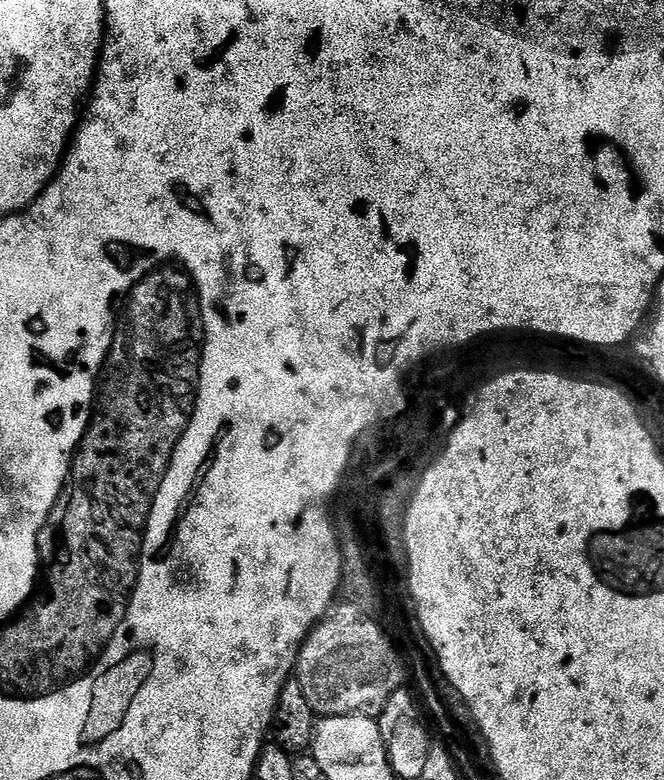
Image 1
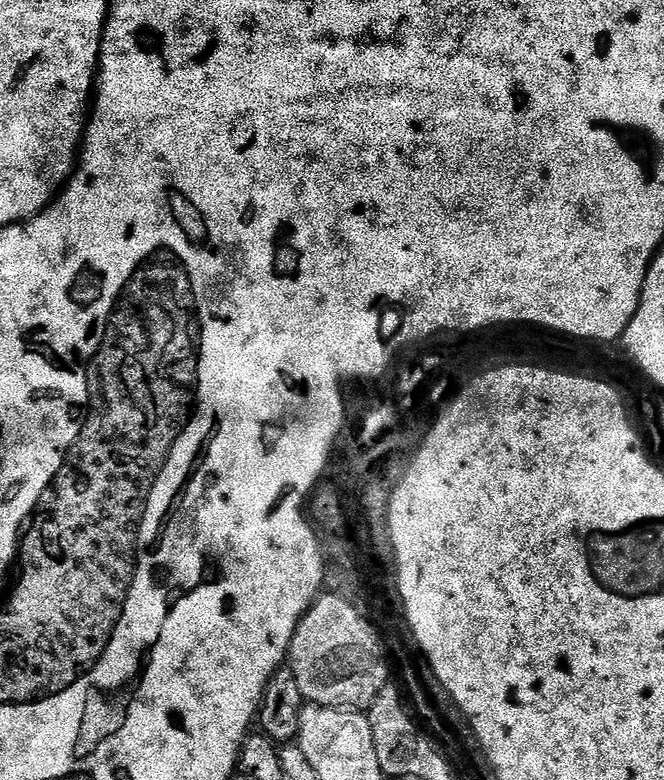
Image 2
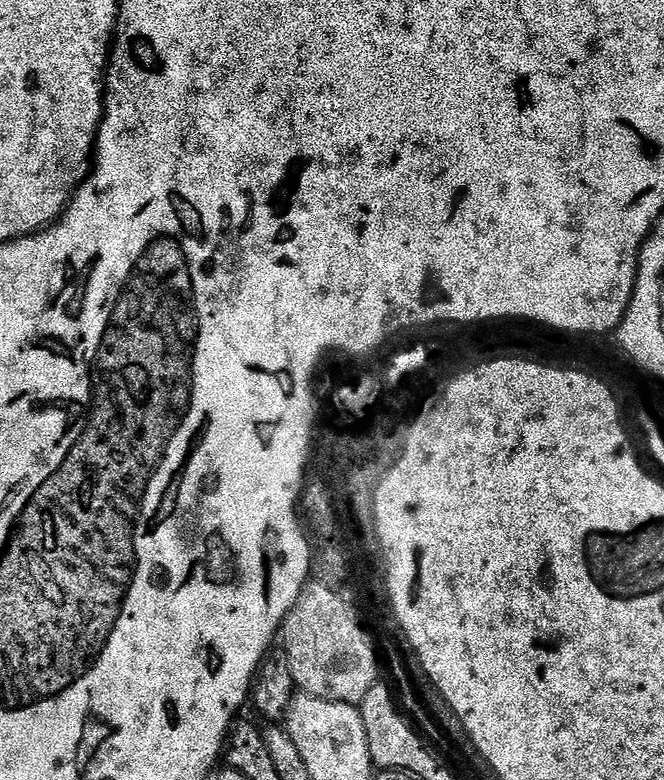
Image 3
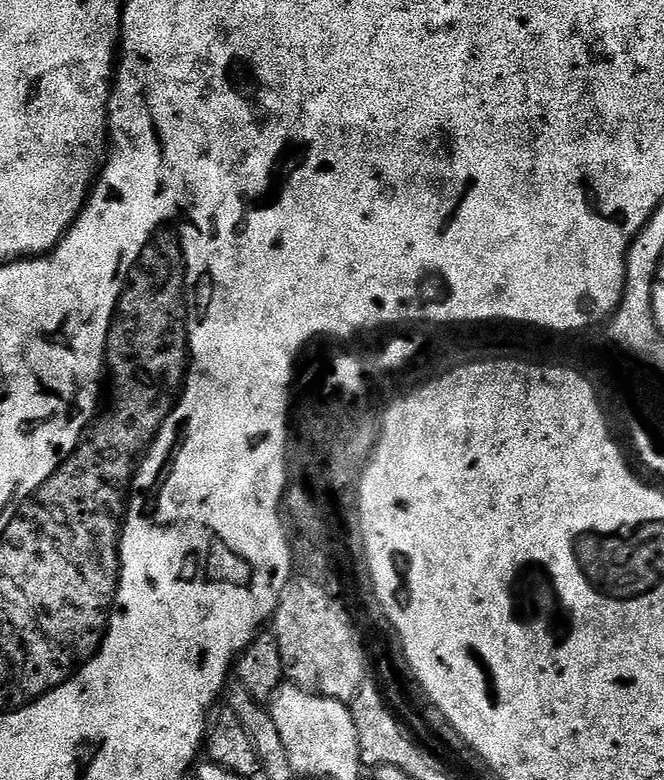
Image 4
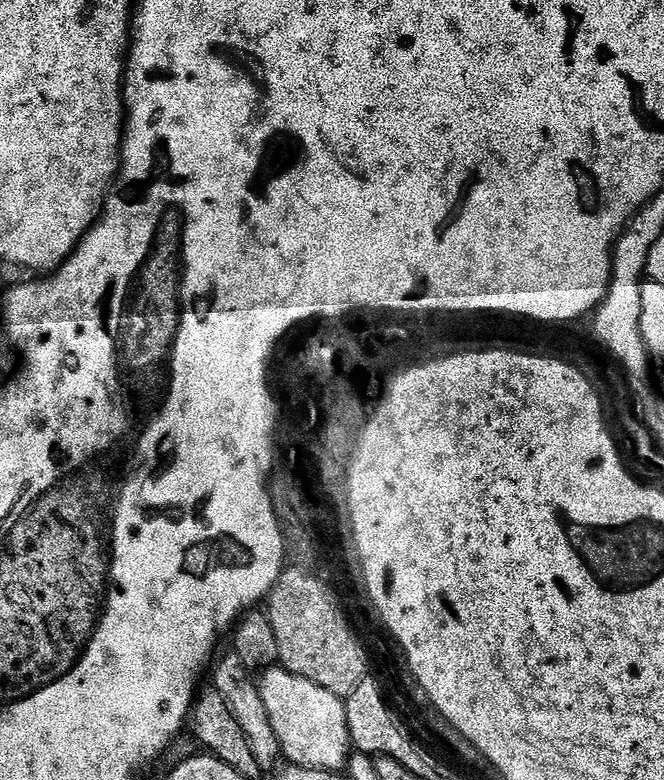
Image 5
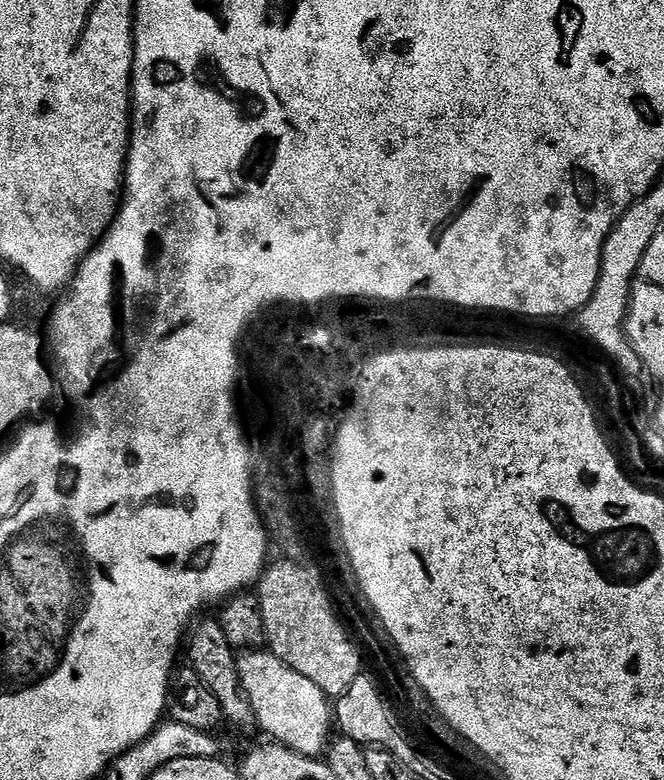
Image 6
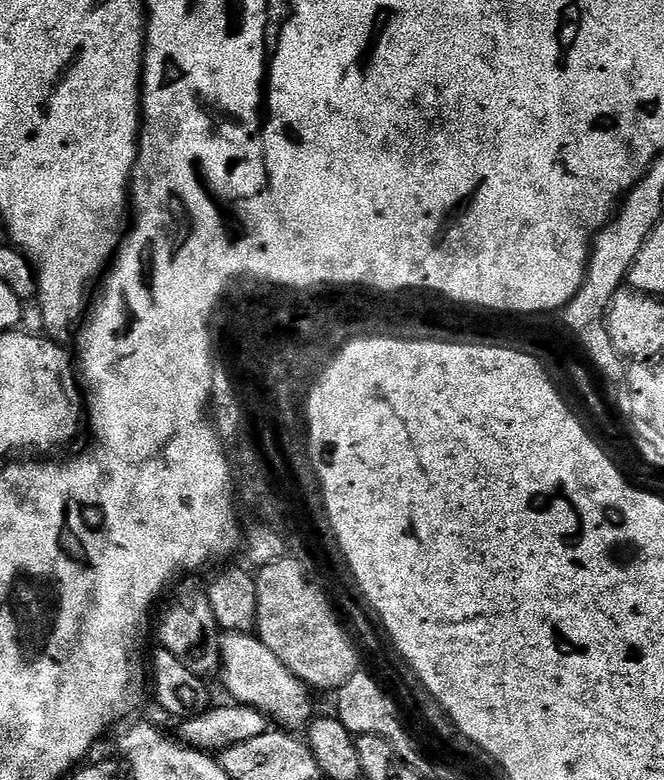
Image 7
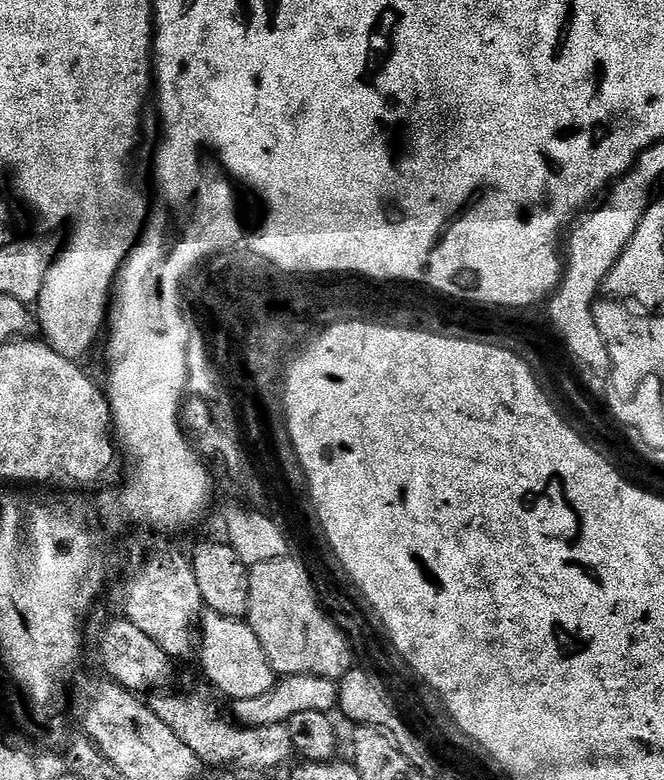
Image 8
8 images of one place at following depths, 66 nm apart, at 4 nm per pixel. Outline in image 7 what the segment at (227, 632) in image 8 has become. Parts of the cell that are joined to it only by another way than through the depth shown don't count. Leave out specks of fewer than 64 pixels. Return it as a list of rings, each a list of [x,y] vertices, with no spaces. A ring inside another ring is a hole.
[[[234,632],[225,635],[220,641],[220,663],[224,684],[233,701],[237,704],[248,704],[263,712],[265,716],[281,724],[281,729],[307,729],[313,719],[310,689],[287,668],[278,662],[278,654],[270,650],[259,635],[246,632]]]

